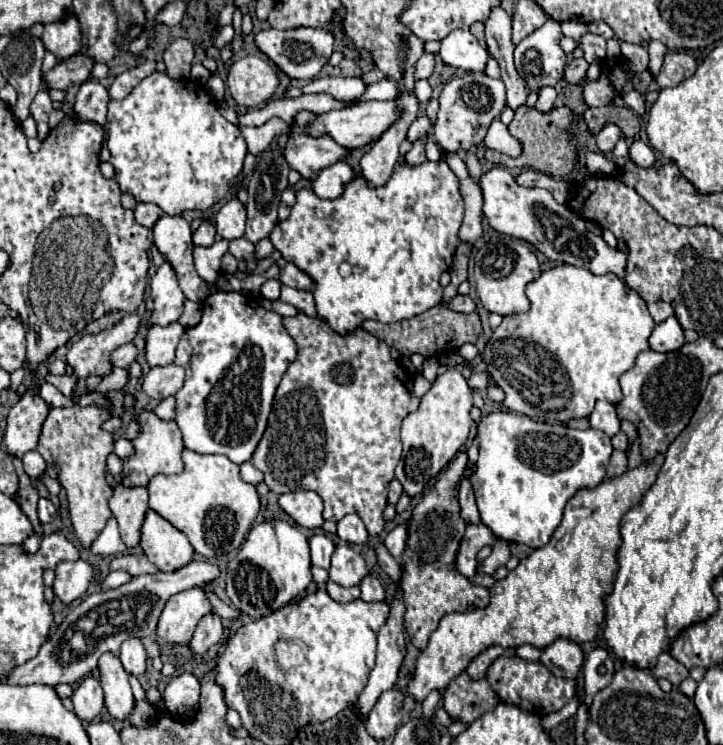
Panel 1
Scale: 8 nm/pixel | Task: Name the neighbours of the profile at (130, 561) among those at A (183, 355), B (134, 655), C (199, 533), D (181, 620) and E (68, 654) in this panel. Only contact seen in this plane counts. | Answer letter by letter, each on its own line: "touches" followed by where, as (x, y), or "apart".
A: apart
B: apart
C: apart
D: apart
E: touches (145, 573)

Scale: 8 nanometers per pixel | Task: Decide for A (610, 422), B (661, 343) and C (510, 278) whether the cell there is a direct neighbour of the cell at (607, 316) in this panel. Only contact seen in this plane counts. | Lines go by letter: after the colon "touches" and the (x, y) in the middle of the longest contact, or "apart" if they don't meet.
A: touches (596, 403)
B: touches (649, 336)
C: touches (527, 298)

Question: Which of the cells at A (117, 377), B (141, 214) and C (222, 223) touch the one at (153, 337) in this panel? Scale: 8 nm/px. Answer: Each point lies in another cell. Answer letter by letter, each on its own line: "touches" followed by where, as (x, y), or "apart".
A: apart
B: apart
C: apart

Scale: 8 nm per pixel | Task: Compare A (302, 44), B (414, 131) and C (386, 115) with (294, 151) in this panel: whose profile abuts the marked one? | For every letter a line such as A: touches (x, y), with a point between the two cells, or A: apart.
A: apart
B: apart
C: touches (327, 135)

